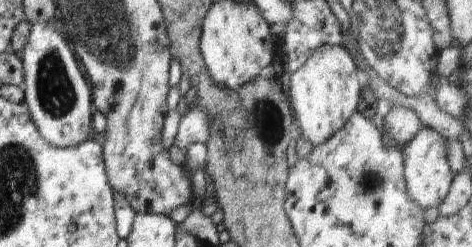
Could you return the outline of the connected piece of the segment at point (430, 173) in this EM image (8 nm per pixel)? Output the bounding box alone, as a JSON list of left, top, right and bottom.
[402,127,455,209]

